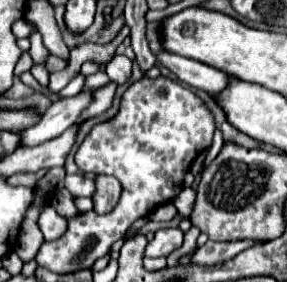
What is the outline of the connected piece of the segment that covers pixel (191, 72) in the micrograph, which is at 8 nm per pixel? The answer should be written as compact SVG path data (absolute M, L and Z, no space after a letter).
M161 52L159 60L173 74L177 74L181 82L185 82L193 88L201 88L201 90L205 90L213 96L219 96L229 86L229 80L227 80L225 72L221 72L217 68L211 68L203 62L183 58L183 56L177 56L177 54L171 54L171 52Z

